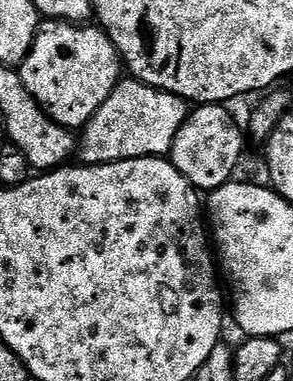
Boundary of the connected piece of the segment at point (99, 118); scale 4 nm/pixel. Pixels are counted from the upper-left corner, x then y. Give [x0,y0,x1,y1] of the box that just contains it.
[76,78,188,165]

